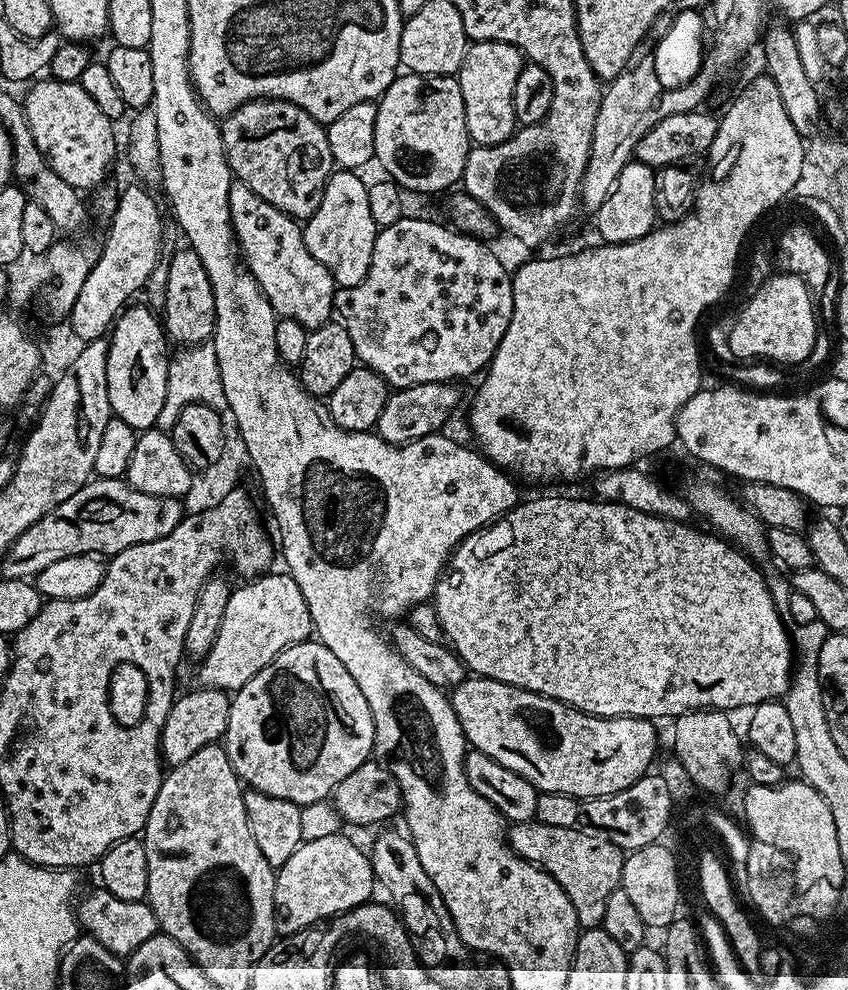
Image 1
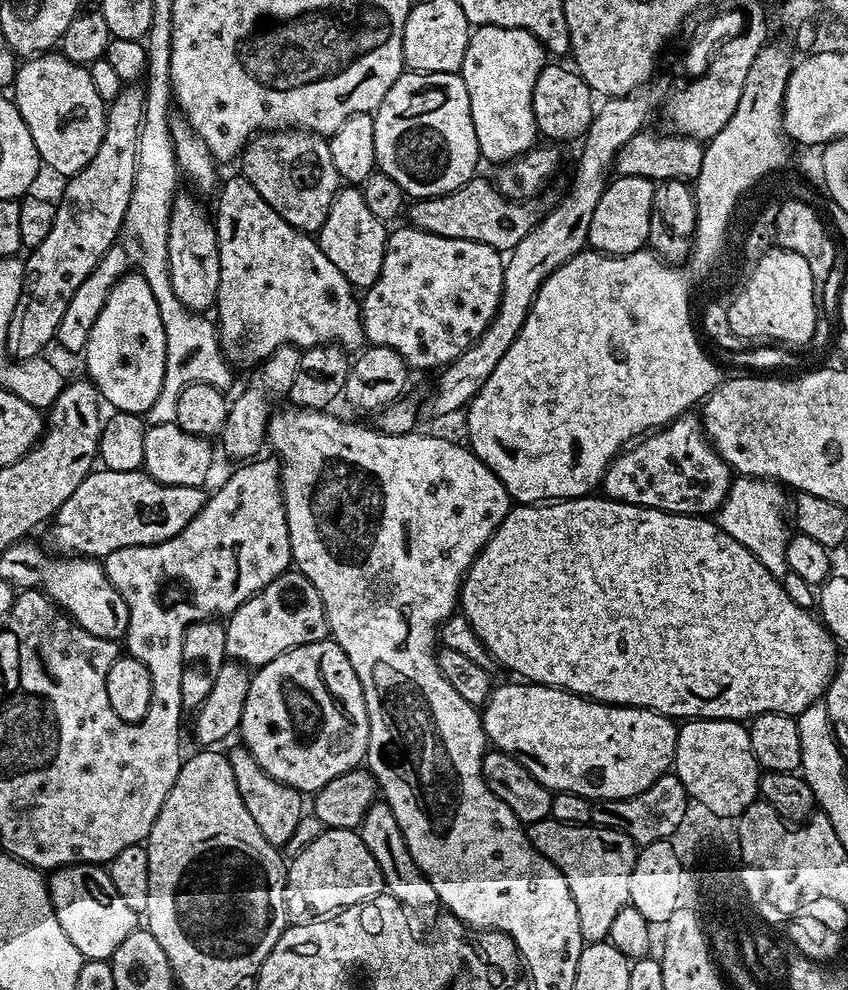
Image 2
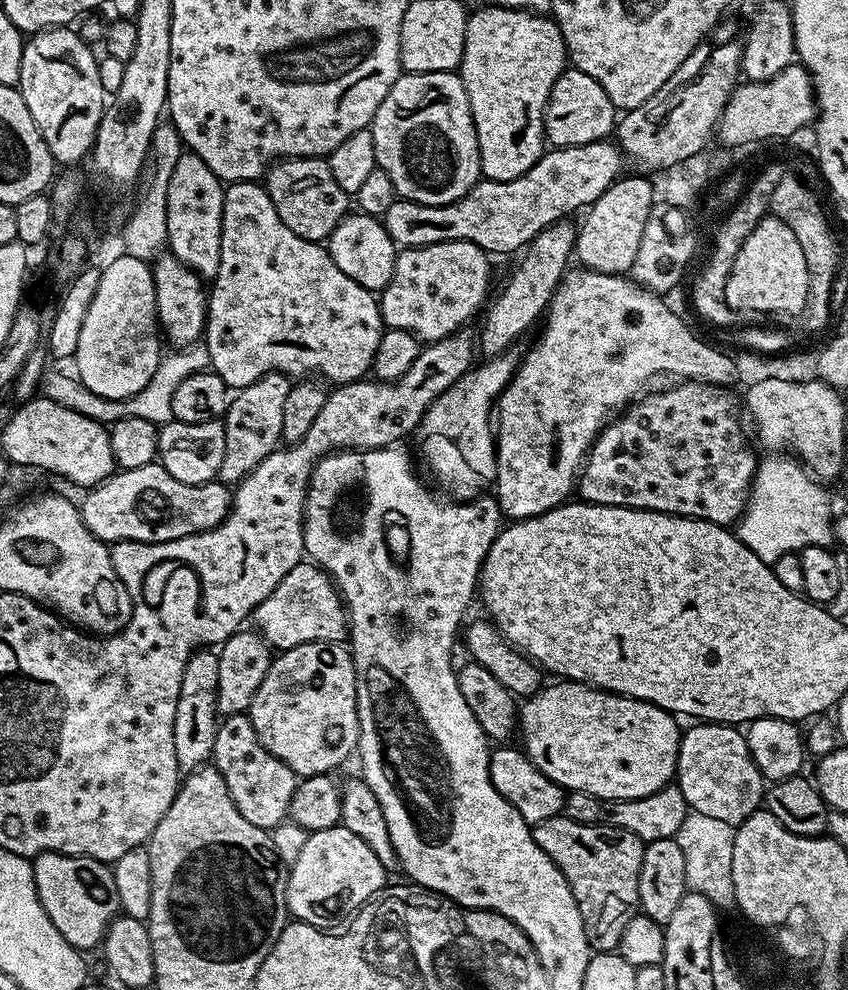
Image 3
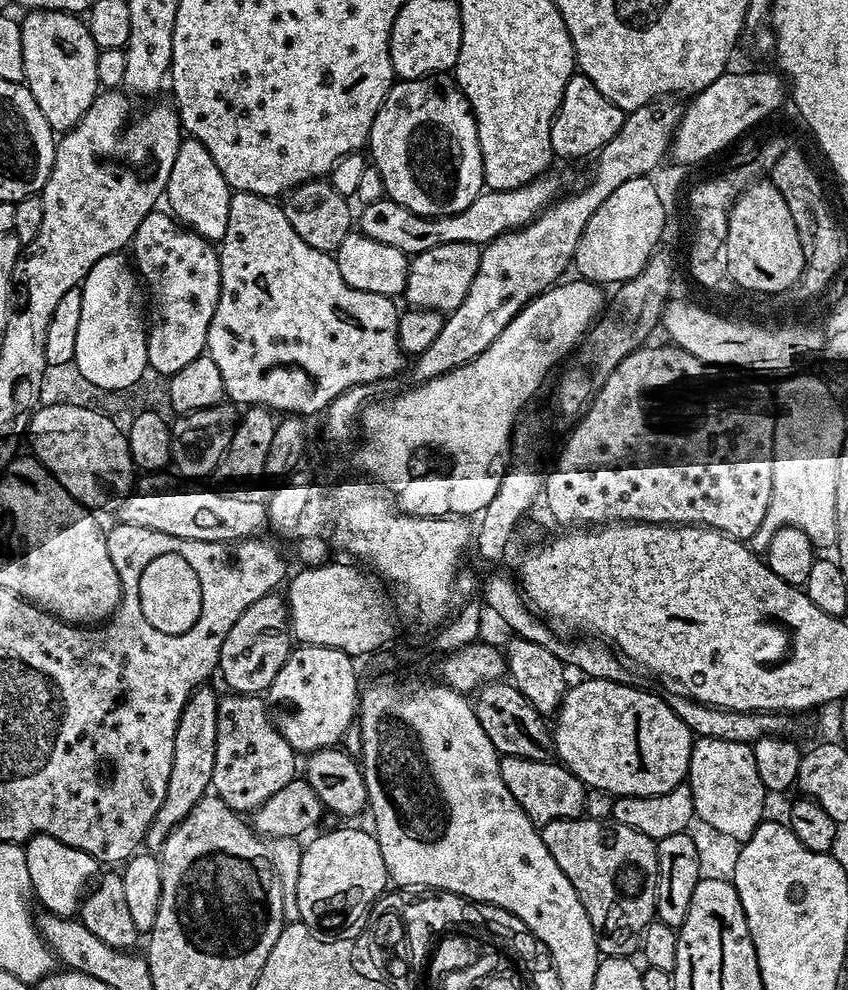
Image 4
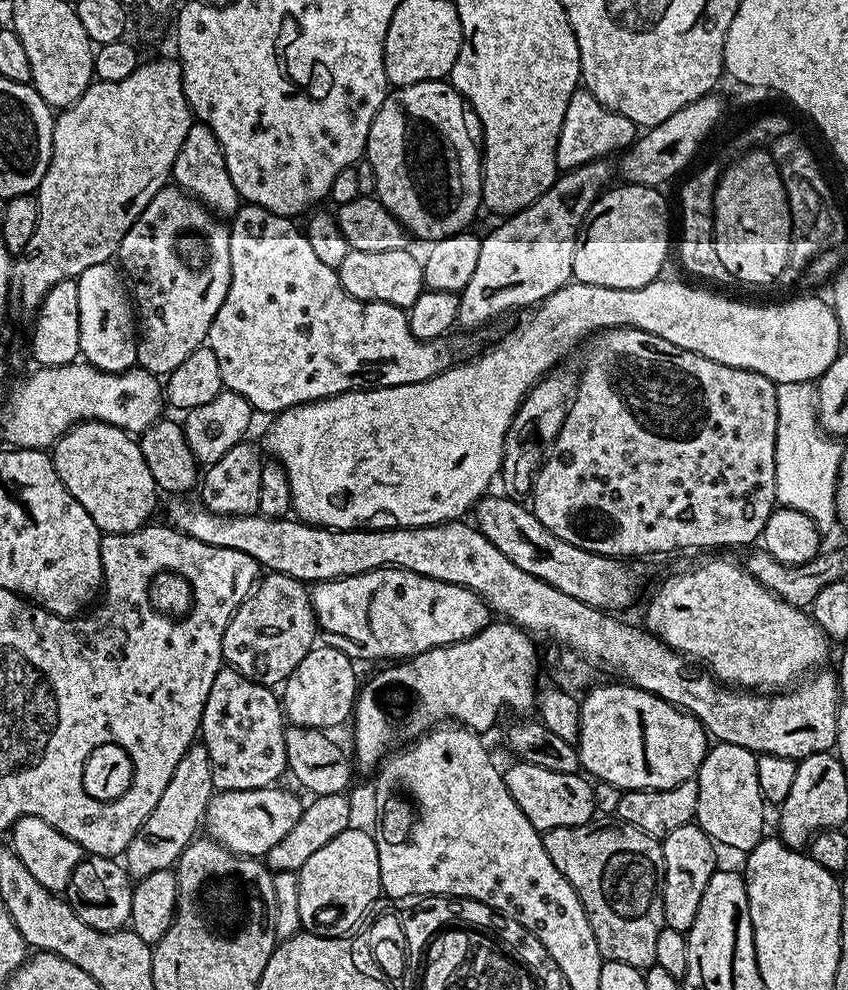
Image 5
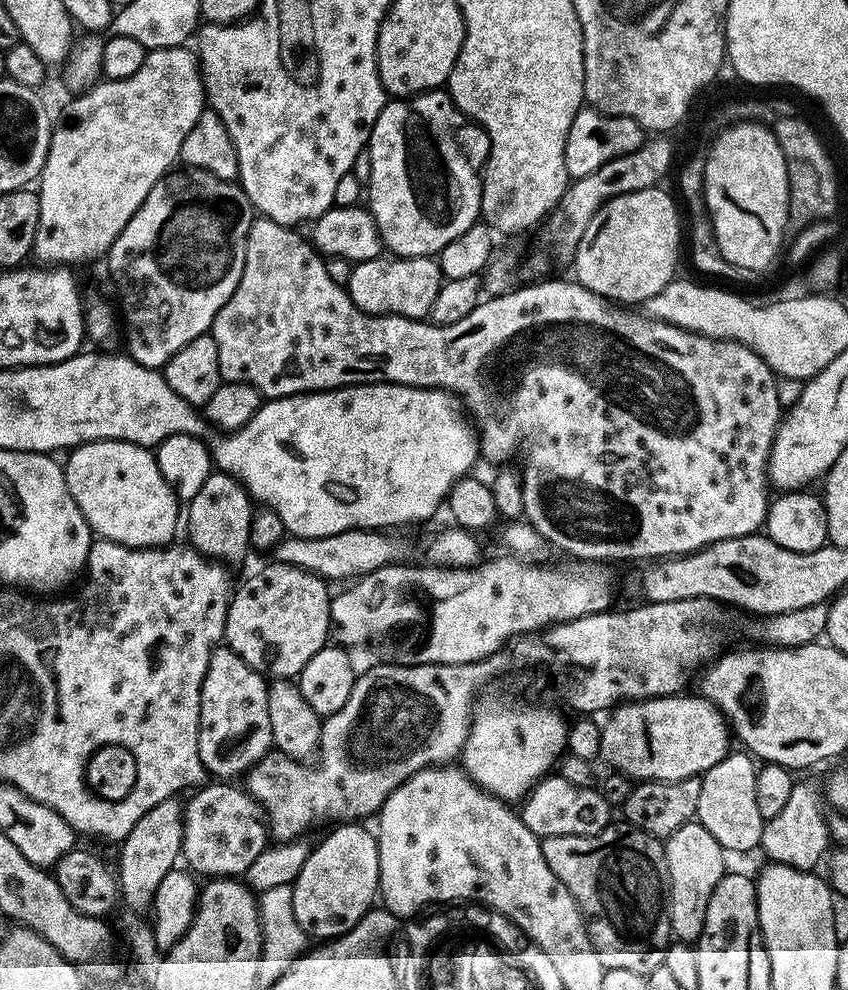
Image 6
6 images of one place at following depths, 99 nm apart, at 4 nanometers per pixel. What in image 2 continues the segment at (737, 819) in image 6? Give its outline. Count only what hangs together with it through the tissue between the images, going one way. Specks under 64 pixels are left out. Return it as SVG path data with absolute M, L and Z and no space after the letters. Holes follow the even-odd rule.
M685 719L676 733L674 774L691 799L719 816L739 818L760 795L762 769L752 753L748 728L739 720Z

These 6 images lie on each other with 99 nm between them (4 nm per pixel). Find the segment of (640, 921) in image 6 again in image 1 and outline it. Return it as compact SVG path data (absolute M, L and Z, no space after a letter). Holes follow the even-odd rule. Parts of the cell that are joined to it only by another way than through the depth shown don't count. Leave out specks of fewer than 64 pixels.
M535 819L512 824L507 829L506 839L517 856L550 874L550 878L562 886L566 898L570 898L570 906L574 906L576 922L581 929L603 925L606 902L610 894L621 887L626 855L623 848L614 846L614 842L606 842L606 838L594 838L594 834L584 831L580 826L542 826L542 822Z

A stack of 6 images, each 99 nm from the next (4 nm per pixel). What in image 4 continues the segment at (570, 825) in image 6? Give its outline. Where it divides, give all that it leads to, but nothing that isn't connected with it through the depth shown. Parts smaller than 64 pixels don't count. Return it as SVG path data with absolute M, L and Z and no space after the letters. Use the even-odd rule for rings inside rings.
M505 756L500 761L500 773L502 774L502 782L506 782L506 790L510 790L514 802L518 802L518 806L522 806L524 813L537 826L543 826L555 820L574 820L583 813L586 786L570 769L565 768L559 762Z

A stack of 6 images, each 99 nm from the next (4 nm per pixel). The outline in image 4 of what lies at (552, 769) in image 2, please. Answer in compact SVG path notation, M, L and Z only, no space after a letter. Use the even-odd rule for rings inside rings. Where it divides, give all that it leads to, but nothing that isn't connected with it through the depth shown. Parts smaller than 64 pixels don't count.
M584 678L581 681L567 689L554 713L552 746L559 763L570 769L588 788L606 790L613 797L666 794L666 790L674 790L674 786L685 783L694 737L663 695L655 696L618 680Z

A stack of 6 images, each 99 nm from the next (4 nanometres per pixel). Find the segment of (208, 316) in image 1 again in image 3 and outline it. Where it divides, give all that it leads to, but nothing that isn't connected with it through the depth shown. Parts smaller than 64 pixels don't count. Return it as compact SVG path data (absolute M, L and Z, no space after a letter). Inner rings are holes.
M181 151L166 186L166 248L177 257L160 254L152 264L156 287L156 319L162 329L163 339L167 343L169 340L173 349L195 344L204 334L204 325L208 319L208 292L205 281L203 284L192 272L205 278L218 274L224 190L225 185L214 174L214 170L210 170L210 166L198 158L198 154Z

